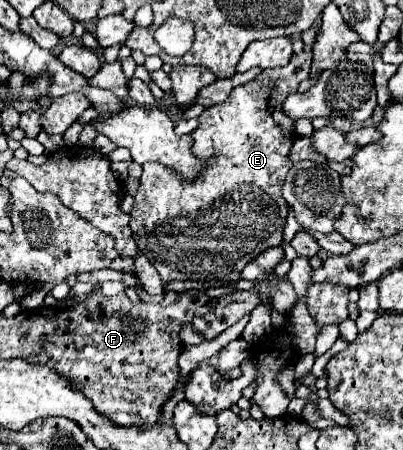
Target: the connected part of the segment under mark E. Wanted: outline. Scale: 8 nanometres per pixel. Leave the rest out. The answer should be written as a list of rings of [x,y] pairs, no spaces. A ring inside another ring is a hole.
[[[311,27],[301,33],[305,49],[293,55],[291,61],[281,69],[271,69],[269,73],[259,73],[257,79],[249,81],[245,89],[233,89],[231,97],[221,105],[207,107],[199,117],[199,127],[191,133],[193,153],[197,157],[215,157],[213,165],[207,165],[201,175],[193,181],[183,181],[175,169],[161,163],[145,163],[143,175],[139,179],[139,191],[135,195],[135,205],[131,211],[131,229],[137,249],[149,257],[161,275],[163,283],[173,279],[179,281],[213,281],[229,275],[231,271],[241,271],[253,257],[269,247],[277,247],[283,241],[283,227],[287,223],[287,203],[281,195],[285,175],[291,169],[289,149],[295,141],[293,135],[283,135],[281,125],[273,119],[273,111],[287,99],[287,95],[297,93],[303,79],[309,77],[311,49],[317,39],[319,29]]]

